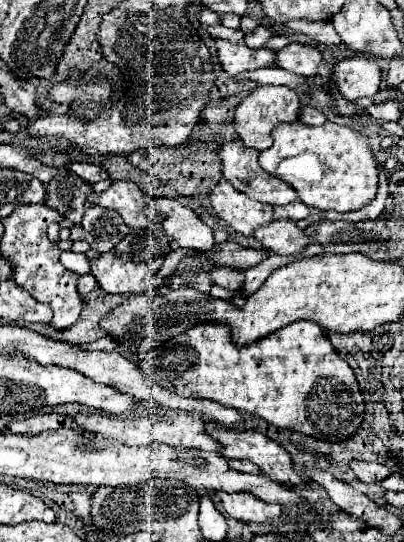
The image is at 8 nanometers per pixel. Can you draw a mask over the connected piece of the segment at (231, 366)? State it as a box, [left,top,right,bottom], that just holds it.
[139,320,363,442]

